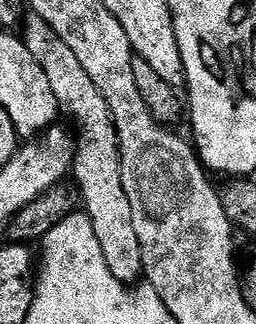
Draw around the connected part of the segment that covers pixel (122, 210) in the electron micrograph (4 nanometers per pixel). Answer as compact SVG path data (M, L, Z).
M31 17L21 31L21 38L45 71L45 76L49 77L50 88L62 114L67 114L75 122L73 183L78 190L82 210L89 221L93 221L93 233L97 233L101 253L105 253L105 265L109 265L117 281L131 285L135 278L143 275L141 241L137 241L137 229L133 229L133 208L129 206L129 196L125 193L125 185L121 185L121 149L113 113L109 113L109 105L105 105L101 89L97 89L89 73L81 69L77 53L73 53L73 49L57 37L55 30L44 19Z

